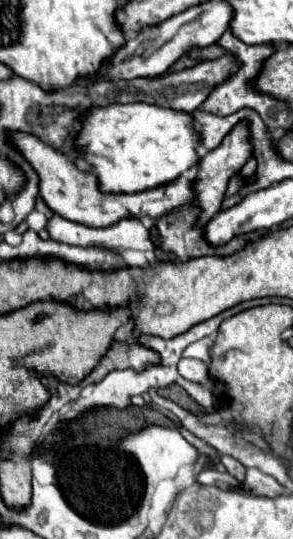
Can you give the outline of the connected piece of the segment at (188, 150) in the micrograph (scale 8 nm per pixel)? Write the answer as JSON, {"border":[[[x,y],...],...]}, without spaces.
{"border":[[[144,102],[90,108],[88,114],[82,116],[82,130],[76,138],[76,146],[80,148],[84,160],[100,176],[100,188],[104,188],[104,192],[142,192],[142,190],[158,188],[174,182],[182,172],[196,166],[200,160],[198,158],[200,134],[194,128],[194,116],[188,112],[144,104]]]}

